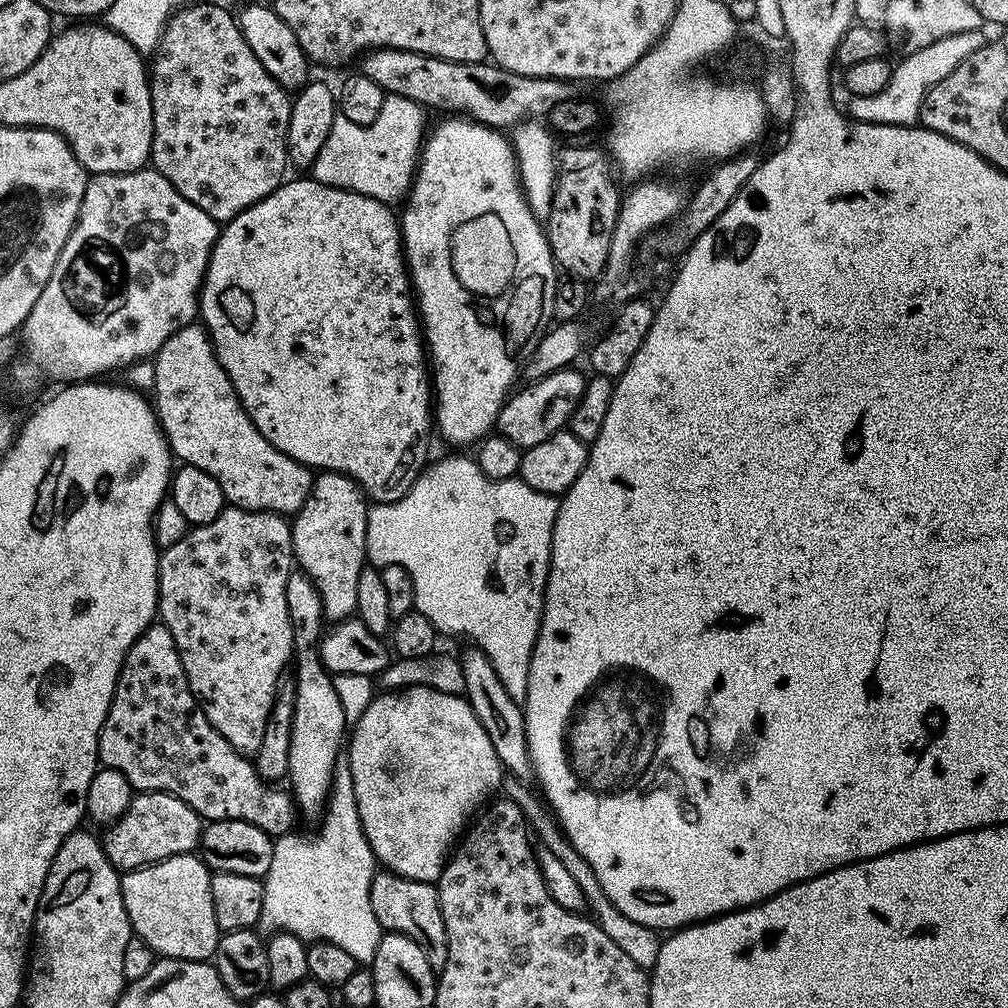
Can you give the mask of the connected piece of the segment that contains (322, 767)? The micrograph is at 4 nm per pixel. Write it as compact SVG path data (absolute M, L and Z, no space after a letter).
M298 568L293 569L287 579L286 602L292 626L294 668L296 664L295 708L287 779L299 813L316 820L323 815L328 800L333 770L344 744L348 721L342 710L341 699L334 690L333 677L319 658L325 621L321 595L312 580Z

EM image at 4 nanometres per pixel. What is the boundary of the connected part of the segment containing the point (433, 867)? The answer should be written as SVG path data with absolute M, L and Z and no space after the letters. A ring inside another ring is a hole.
M414 684L401 687L399 690L388 691L392 692L384 692L381 696L380 693L373 695L364 713L354 722L353 728L356 729L351 729L350 739L346 744L346 759L354 778L354 798L358 802L358 818L362 822L362 830L366 834L373 856L387 871L430 884L439 880L440 872L449 859L450 849L457 843L458 837L465 831L466 825L473 819L477 809L493 795L491 792L499 786L500 779L505 779L506 773L500 767L500 760L494 754L494 745L491 744L490 737L487 736L486 730L482 730L482 722L478 722L474 710L463 695L446 694L426 684Z

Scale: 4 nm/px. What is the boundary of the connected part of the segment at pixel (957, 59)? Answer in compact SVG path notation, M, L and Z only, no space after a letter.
M983 31L964 32L958 36L947 36L945 40L931 44L929 48L919 48L910 54L906 60L902 61L892 76L892 82L887 84L878 94L869 96L852 96L851 119L861 120L867 124L903 124L912 126L920 119L922 102L926 94L942 78L946 78L966 58L970 58L986 43Z

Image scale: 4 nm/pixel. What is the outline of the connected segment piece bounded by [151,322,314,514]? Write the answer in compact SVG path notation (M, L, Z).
M196 322L180 328L170 334L166 342L162 342L151 363L154 366L151 391L156 392L156 419L160 421L160 429L168 439L168 447L172 449L173 457L181 465L189 464L198 470L206 470L206 474L210 474L210 478L214 478L214 482L222 486L222 494L231 507L277 514L299 512L312 492L313 473L305 464L282 454L282 450L278 450L261 434L258 426L254 426L234 390L231 378L216 357L208 329Z

